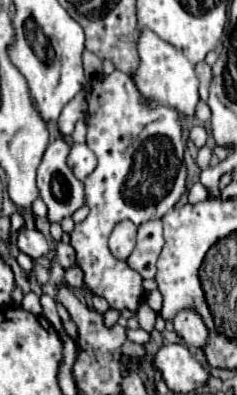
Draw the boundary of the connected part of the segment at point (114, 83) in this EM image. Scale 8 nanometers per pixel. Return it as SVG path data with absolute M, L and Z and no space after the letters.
M114 69L110 75L100 75L92 81L92 89L88 91L88 113L92 115L88 117L86 143L94 151L98 165L84 181L86 205L90 207L90 215L74 227L70 243L76 251L78 265L84 271L84 281L92 289L92 293L104 297L112 309L136 311L142 301L142 277L134 269L130 269L126 261L118 261L110 253L108 237L114 225L124 219L132 221L134 225L142 225L150 219L160 219L176 205L180 195L186 191L186 165L182 159L186 143L182 139L180 117L170 107L148 109L142 101L142 95L134 89L132 79L118 69Z

